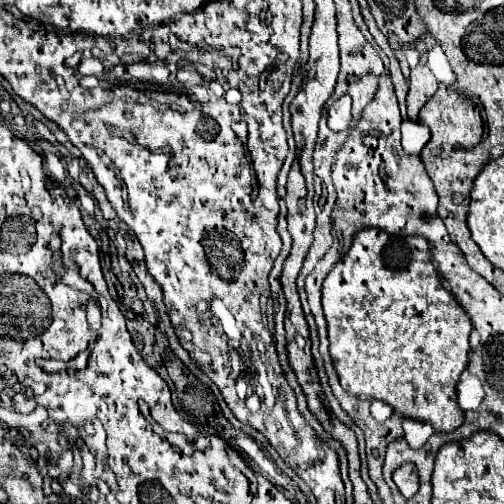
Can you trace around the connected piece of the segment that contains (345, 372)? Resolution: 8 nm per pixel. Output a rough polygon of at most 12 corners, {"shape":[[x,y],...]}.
{"shape":[[358,231],[324,279],[340,385],[462,425],[470,317],[428,241]]}

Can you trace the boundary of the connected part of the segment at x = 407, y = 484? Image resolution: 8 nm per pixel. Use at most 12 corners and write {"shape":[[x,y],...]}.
{"shape":[[410,463],[394,471],[394,483],[406,499],[418,491],[418,471]]}

